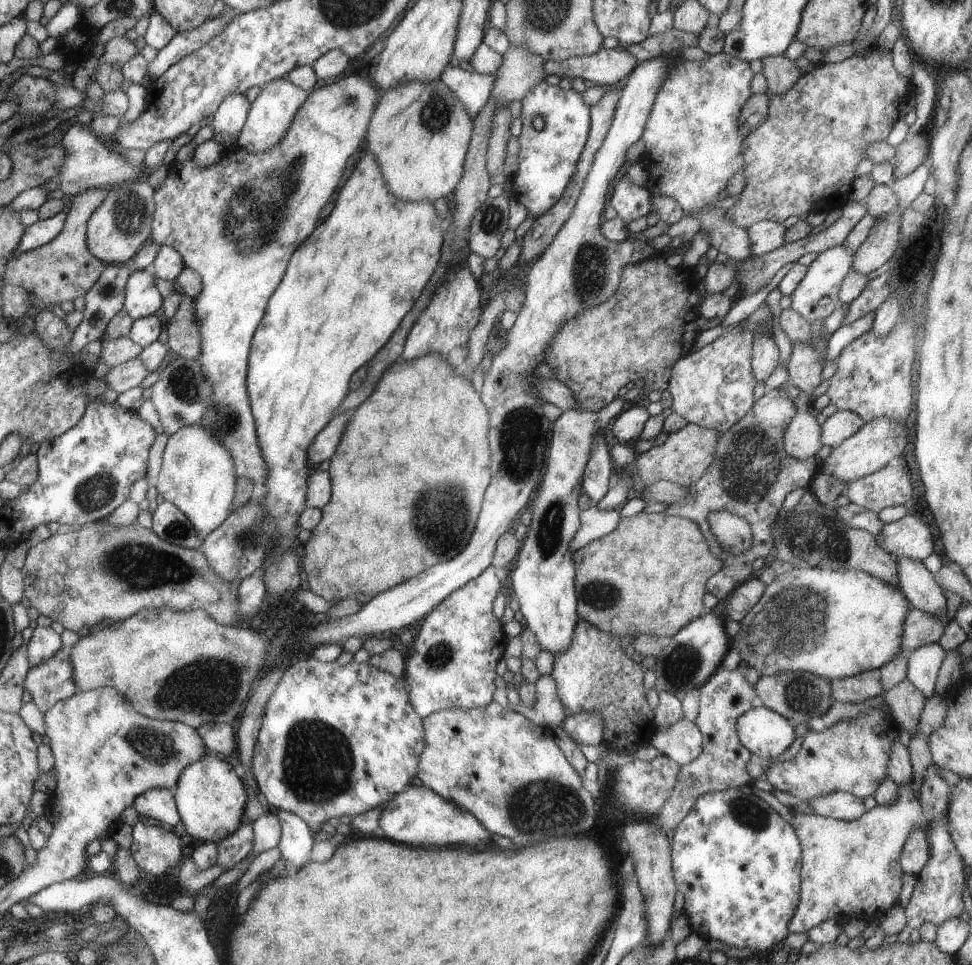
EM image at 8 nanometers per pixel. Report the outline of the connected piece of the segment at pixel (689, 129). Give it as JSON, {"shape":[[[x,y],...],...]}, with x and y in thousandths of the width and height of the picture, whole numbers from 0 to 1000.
{"shape":[[[744,54],[723,63],[700,60],[680,87],[659,141],[664,158],[658,167],[669,177],[670,201],[695,207],[708,224],[720,228],[720,239],[730,246],[731,255],[755,272],[765,272],[774,265],[769,238],[749,229],[741,216],[722,216],[742,207],[738,202],[764,175],[762,153],[767,140],[759,137],[758,122],[775,97],[772,86],[776,78],[771,64]]]}

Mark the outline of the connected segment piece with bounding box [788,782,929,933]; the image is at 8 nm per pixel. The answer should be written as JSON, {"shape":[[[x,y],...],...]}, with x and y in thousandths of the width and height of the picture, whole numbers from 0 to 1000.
{"shape":[[[938,810],[926,813],[924,823],[925,826],[918,833],[903,834],[878,851],[860,850],[844,845],[818,845],[815,856],[825,876],[824,919],[821,939],[811,956],[813,967],[831,966],[854,952],[861,952],[865,956],[871,955],[874,951],[901,953],[915,940],[925,935],[929,906],[925,896],[927,883],[936,863],[941,859],[954,859],[956,852],[945,823],[938,817]]]}

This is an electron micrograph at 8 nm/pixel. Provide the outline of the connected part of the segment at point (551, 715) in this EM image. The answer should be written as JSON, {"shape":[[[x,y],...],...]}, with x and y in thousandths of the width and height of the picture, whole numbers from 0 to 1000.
{"shape":[[[564,698],[557,699],[550,709],[552,716],[551,730],[545,733],[536,727],[533,731],[525,728],[525,736],[537,740],[550,751],[560,754],[572,755],[574,752],[578,752],[587,738],[577,725],[573,706],[567,698]]]}

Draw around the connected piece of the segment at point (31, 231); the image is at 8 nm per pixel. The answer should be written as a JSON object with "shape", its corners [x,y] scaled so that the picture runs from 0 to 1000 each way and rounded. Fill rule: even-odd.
{"shape":[[[66,218],[51,226],[42,226],[38,231],[31,233],[27,236],[22,253],[14,264],[42,256],[49,253],[52,249],[58,248],[67,236],[68,227],[69,219]]]}

